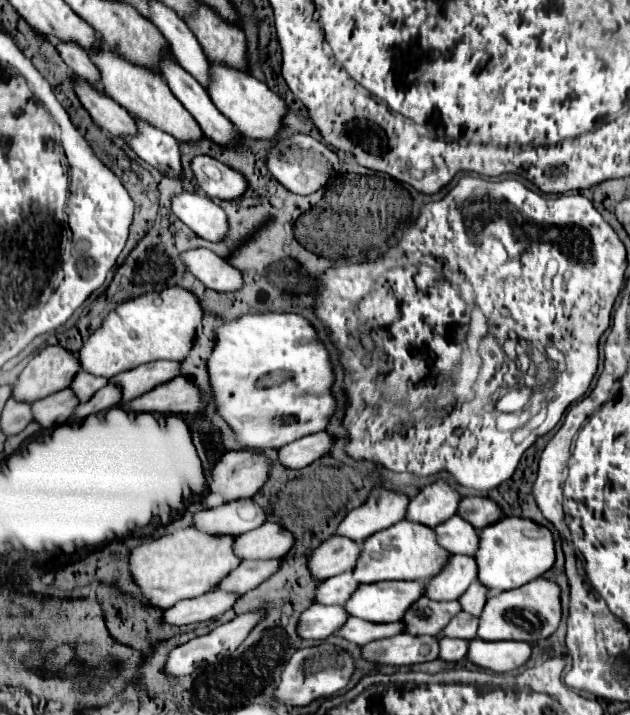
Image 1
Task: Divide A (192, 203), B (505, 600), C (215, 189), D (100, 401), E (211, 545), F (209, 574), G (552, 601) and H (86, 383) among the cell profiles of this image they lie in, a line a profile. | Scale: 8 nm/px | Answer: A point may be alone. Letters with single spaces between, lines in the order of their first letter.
A
B G
C
D
E F
H

